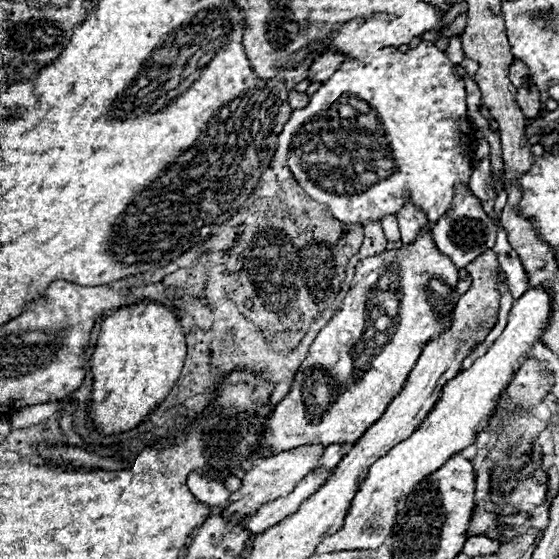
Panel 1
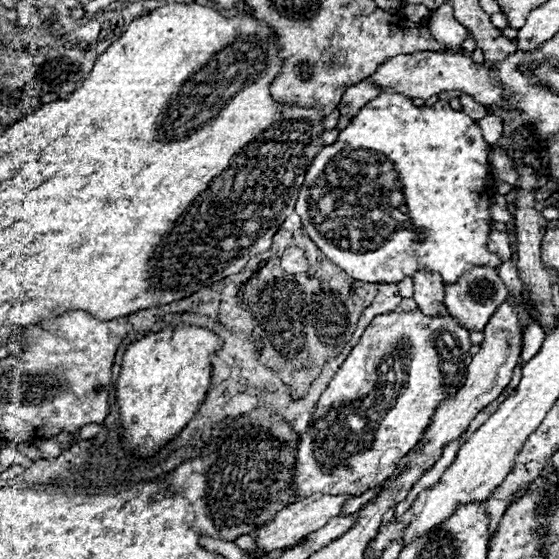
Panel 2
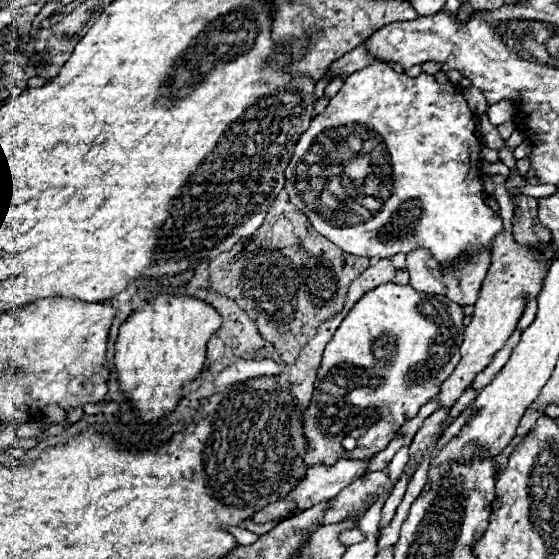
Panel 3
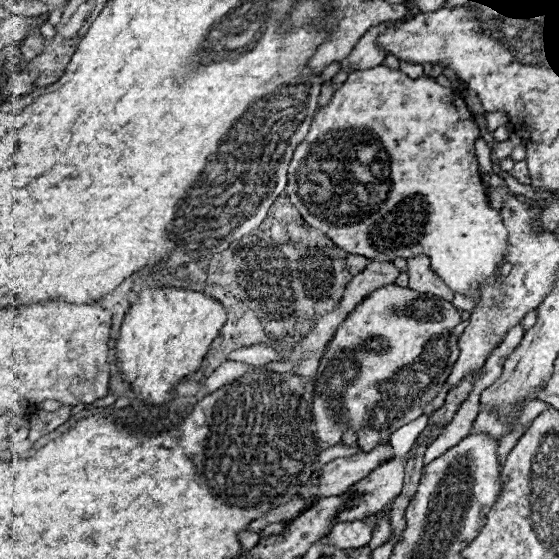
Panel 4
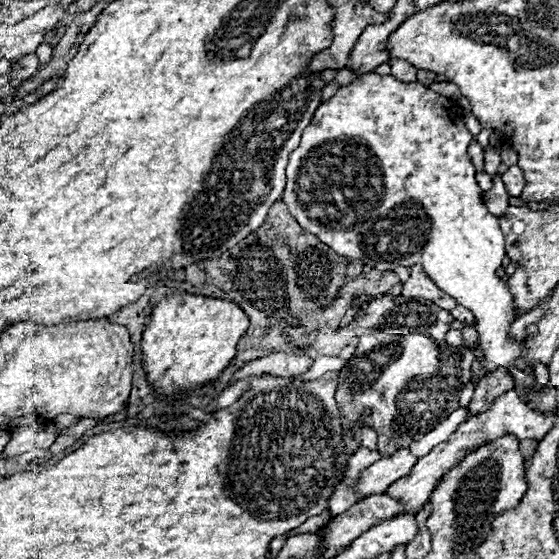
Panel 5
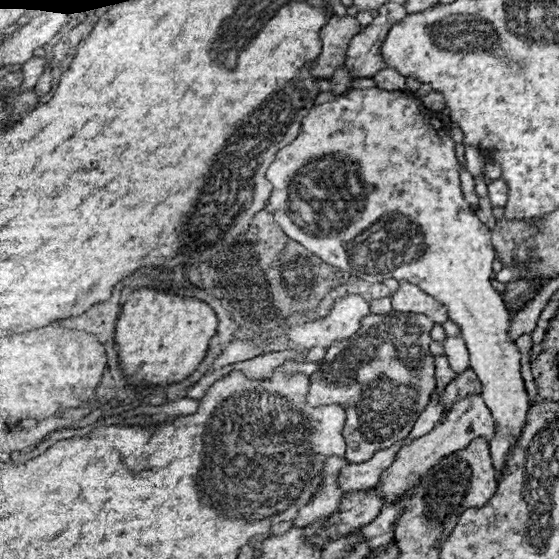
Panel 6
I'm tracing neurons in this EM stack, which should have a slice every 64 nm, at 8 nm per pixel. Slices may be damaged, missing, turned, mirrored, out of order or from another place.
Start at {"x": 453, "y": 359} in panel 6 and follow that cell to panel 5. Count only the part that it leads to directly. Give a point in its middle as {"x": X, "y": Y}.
{"x": 470, "y": 337}

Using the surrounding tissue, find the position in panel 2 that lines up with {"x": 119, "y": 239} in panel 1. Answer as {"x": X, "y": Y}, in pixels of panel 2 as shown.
{"x": 142, "y": 273}

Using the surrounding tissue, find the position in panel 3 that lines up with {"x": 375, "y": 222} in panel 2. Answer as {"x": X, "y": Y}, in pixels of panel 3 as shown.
{"x": 364, "y": 194}

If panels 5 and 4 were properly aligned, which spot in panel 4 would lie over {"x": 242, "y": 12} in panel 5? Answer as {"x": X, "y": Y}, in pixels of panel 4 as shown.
{"x": 249, "y": 5}

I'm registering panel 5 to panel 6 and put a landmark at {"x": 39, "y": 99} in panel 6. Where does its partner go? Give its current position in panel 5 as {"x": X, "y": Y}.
{"x": 52, "y": 89}

